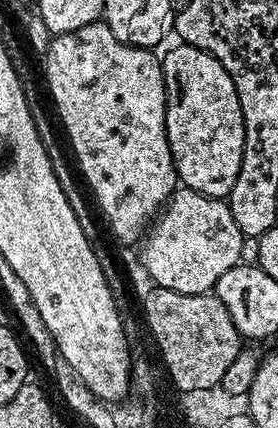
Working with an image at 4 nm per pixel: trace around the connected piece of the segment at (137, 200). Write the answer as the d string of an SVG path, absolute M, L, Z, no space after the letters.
M97 20L86 24L86 28L55 35L42 55L44 78L48 81L52 102L60 113L60 122L68 133L68 142L76 153L76 162L109 228L124 242L132 242L139 236L140 229L161 213L178 186L176 165L166 136L168 97L164 68L161 59L152 54L155 53L151 49L118 40L107 22Z

